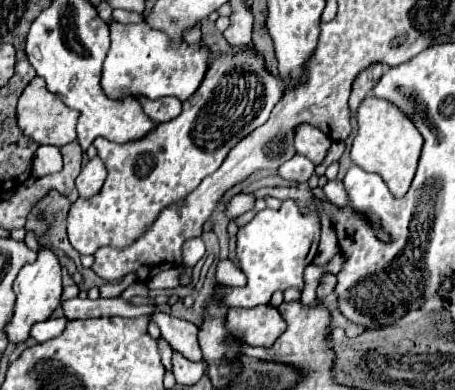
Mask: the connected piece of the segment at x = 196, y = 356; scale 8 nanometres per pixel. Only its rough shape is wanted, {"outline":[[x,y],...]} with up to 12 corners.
{"outline":[[166,313],[148,315],[190,361],[204,361],[198,325]]}

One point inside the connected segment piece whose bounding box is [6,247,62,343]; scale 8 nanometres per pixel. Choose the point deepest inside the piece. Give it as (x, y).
(38, 287)

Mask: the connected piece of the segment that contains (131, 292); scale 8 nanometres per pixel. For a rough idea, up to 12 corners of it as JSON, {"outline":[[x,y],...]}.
{"outline":[[135,282],[120,298],[129,301],[134,296],[147,297],[147,286]]}

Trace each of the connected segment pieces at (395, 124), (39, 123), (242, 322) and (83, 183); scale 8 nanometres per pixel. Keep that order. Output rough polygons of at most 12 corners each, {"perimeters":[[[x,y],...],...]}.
{"perimeters":[[[368,95],[352,163],[394,197],[414,179],[424,139],[400,109]],[[34,77],[18,99],[16,121],[44,145],[76,139],[78,111]],[[230,307],[224,325],[270,347],[286,329],[276,307]],[[100,157],[90,159],[76,179],[80,197],[100,193],[106,167]]]}

